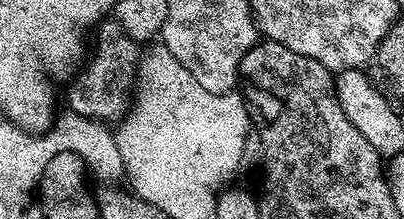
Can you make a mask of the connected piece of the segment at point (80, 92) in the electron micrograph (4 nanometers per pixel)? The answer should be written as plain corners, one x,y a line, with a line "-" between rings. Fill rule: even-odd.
112,19
102,21
96,33
97,50
94,53
92,50
87,64
72,78
73,86
69,89
68,108
95,121
117,123
131,108
131,90
134,88
137,75
139,45

